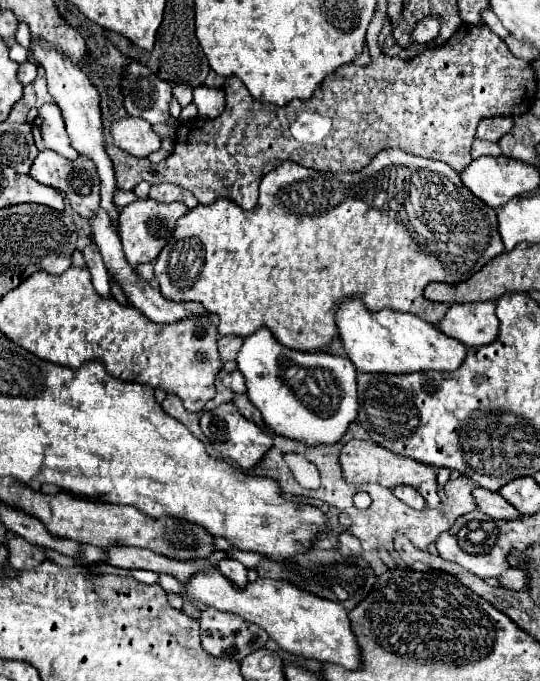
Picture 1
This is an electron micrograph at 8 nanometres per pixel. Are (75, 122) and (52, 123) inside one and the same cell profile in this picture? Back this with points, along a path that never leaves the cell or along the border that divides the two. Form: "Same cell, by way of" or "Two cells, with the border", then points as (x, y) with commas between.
Two cells, with the border (55, 103), (58, 104), (58, 107), (60, 108), (65, 123), (65, 128), (68, 137), (70, 138), (70, 143), (79, 154)

